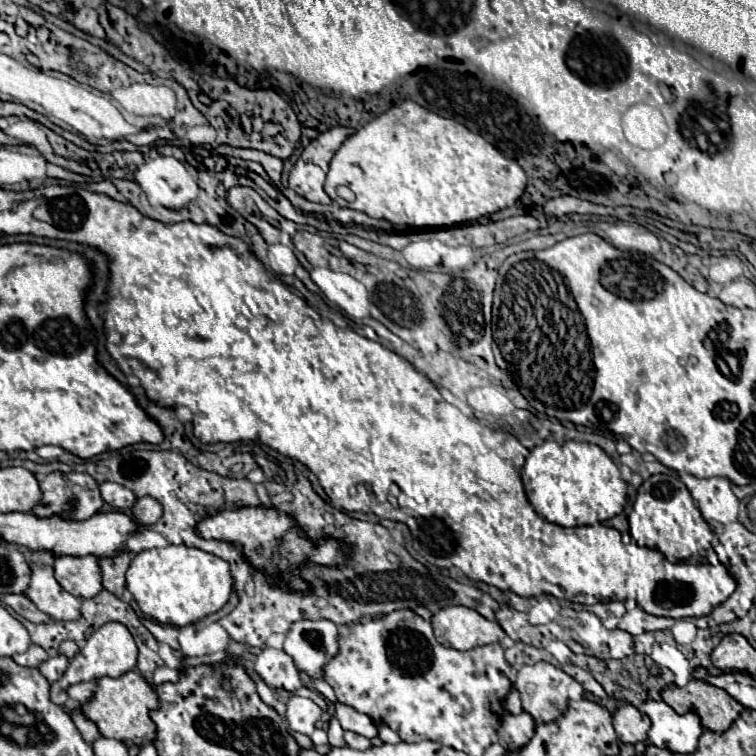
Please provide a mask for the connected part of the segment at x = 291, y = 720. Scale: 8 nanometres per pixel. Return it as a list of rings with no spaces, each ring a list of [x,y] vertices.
[[[292,695],[286,701],[286,705],[288,705],[286,721],[288,721],[290,729],[304,733],[304,735],[312,735],[316,729],[316,723],[322,717],[322,709],[312,699],[304,699],[298,695]]]

